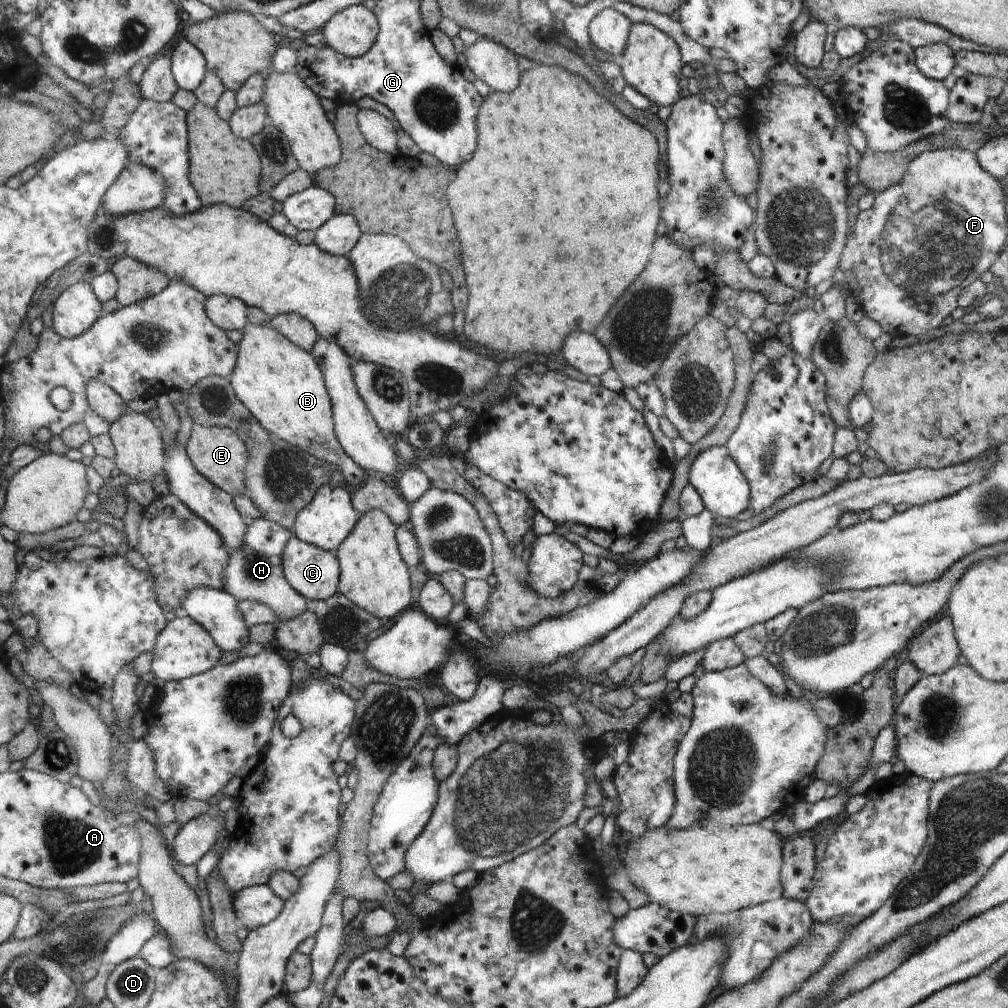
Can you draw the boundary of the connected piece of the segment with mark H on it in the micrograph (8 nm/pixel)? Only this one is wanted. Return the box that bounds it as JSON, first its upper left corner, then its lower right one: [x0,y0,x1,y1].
[226,518,308,624]

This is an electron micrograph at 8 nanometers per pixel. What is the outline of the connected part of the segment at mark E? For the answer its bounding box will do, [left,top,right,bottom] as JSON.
[187,424,249,498]

